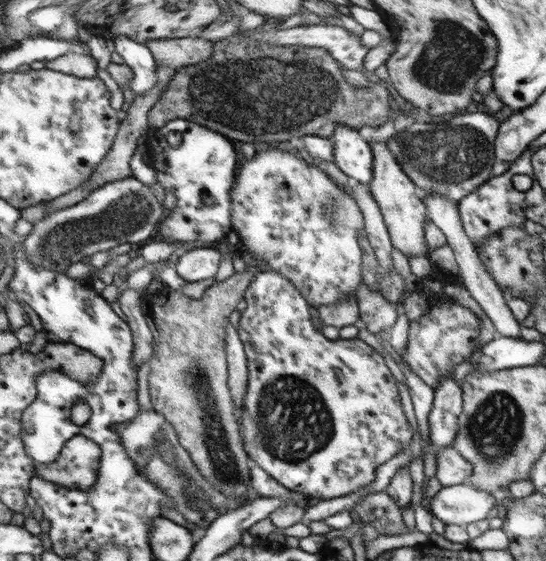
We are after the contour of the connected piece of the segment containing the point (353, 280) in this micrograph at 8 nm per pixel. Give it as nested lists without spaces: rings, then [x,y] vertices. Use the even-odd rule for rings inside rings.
[[[265,150],[265,152],[257,152],[251,160],[241,160],[239,169],[237,169],[237,173],[235,173],[235,183],[233,183],[233,187],[231,187],[231,224],[233,224],[233,230],[236,232],[236,234],[239,236],[240,244],[245,246],[245,250],[247,250],[248,255],[253,256],[253,258],[257,258],[261,264],[263,264],[263,267],[265,270],[271,270],[277,272],[277,274],[281,274],[299,290],[305,298],[307,298],[307,302],[311,302],[311,304],[314,304],[316,306],[319,306],[321,304],[337,304],[337,302],[341,302],[343,298],[349,298],[349,296],[356,296],[357,290],[359,289],[359,286],[361,286],[361,282],[363,282],[363,277],[361,276],[361,266],[362,266],[362,254],[363,251],[361,251],[361,247],[359,246],[358,239],[360,238],[360,235],[363,237],[367,236],[366,230],[364,230],[364,227],[366,226],[366,220],[363,218],[363,210],[361,210],[361,207],[359,207],[359,204],[357,202],[357,199],[353,197],[353,193],[351,193],[350,187],[339,187],[323,169],[319,168],[316,164],[309,165],[305,160],[301,160],[301,158],[297,158],[297,156],[293,156],[291,152],[285,152],[285,150]]]

